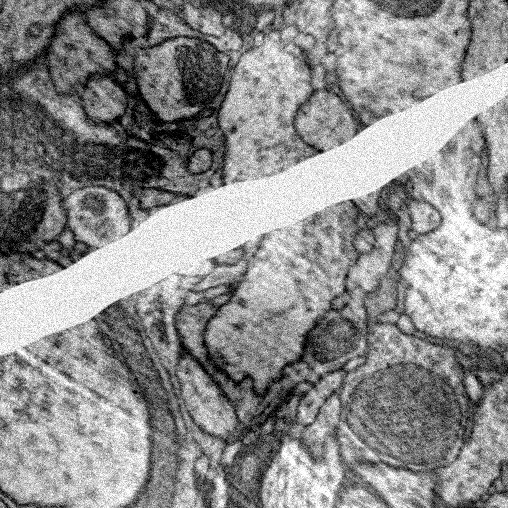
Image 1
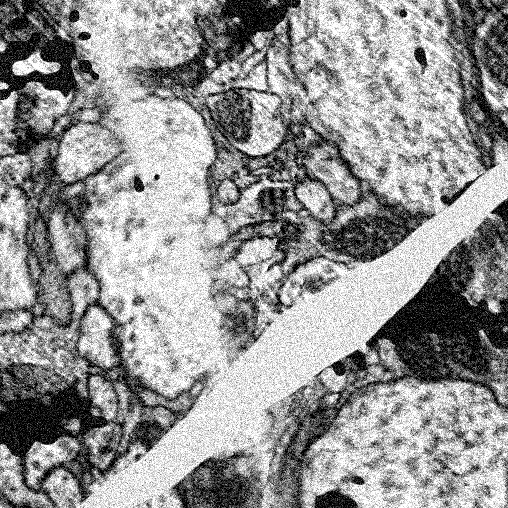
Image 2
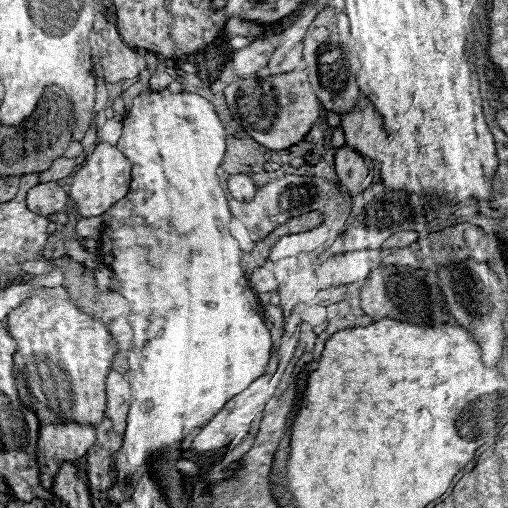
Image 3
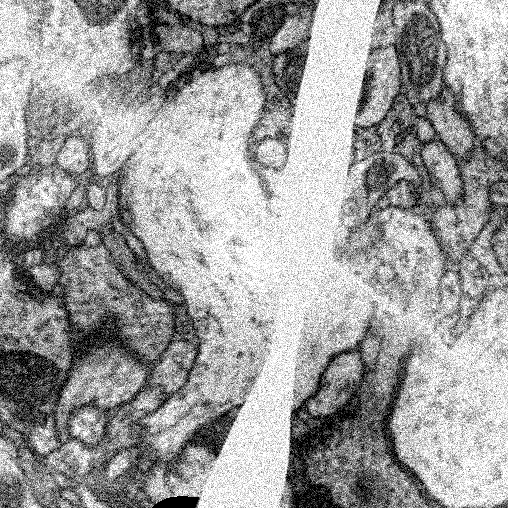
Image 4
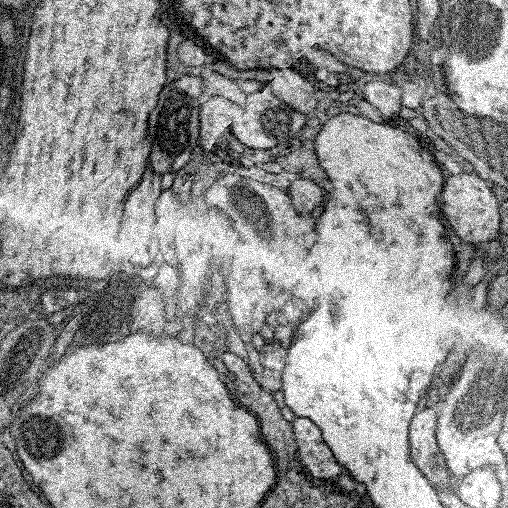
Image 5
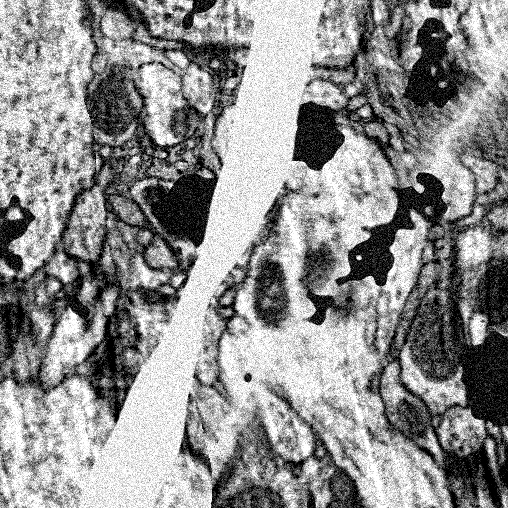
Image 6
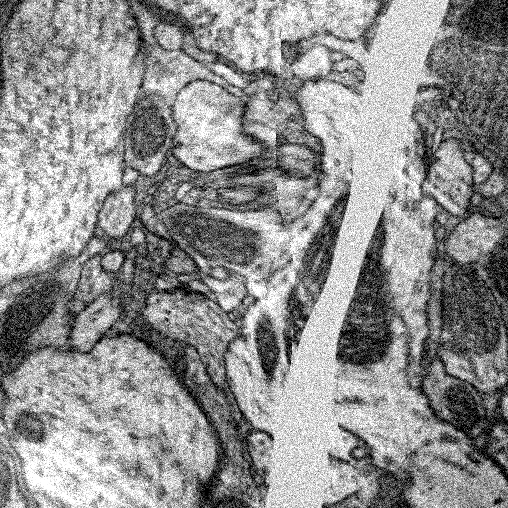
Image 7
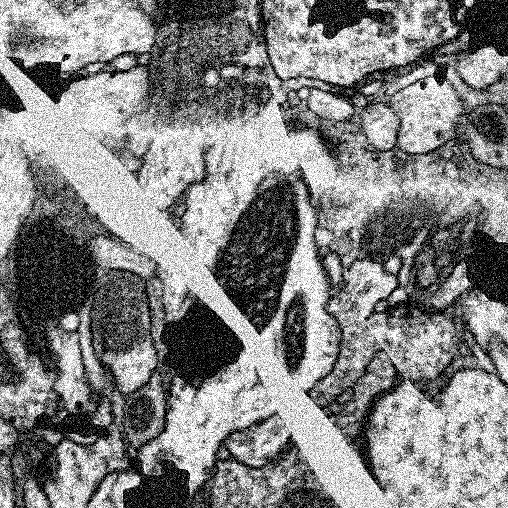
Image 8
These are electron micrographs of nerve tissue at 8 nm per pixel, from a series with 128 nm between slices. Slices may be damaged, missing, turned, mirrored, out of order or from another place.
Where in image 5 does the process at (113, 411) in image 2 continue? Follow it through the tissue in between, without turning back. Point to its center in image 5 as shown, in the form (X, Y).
(424, 453)

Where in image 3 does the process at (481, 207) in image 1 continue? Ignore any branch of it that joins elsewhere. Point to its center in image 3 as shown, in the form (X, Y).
(6, 187)

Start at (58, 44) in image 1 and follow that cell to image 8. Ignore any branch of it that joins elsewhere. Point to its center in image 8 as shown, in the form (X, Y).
(503, 223)

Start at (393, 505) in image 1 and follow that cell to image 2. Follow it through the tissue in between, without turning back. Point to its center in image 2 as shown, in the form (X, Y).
(40, 456)

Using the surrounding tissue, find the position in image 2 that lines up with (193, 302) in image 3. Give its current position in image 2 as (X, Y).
(157, 286)

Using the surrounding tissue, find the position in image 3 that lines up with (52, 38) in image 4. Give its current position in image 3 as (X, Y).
(4, 36)

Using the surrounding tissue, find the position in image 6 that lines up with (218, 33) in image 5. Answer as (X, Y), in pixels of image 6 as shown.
(151, 1)

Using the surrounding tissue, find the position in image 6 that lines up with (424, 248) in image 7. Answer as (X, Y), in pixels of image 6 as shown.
(412, 255)

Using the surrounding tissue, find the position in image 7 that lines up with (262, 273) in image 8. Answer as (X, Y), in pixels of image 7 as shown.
(309, 297)

